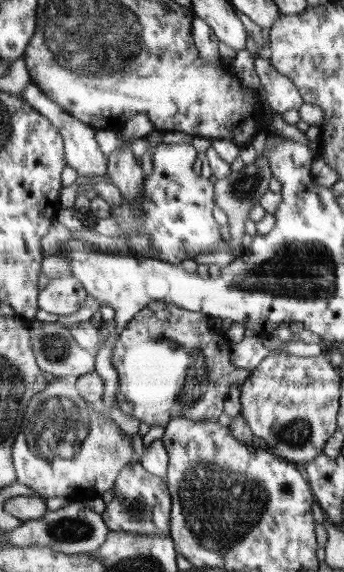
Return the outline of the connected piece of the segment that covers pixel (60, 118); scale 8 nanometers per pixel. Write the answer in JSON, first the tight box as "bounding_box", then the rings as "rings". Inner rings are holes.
{"bounding_box":[21,81,108,177],"rings":[[[32,81],[24,86],[24,89],[21,91],[21,97],[25,97],[25,101],[29,102],[34,110],[38,110],[46,117],[49,117],[50,121],[60,130],[61,136],[65,137],[66,157],[69,160],[69,165],[77,171],[78,175],[90,175],[90,177],[94,177],[94,175],[104,175],[104,173],[107,173],[108,159],[104,157],[96,141],[96,129],[94,127],[89,126],[86,122],[80,121],[77,117],[68,113],[66,109],[58,105],[58,102],[55,102],[53,98],[48,97]]]}

